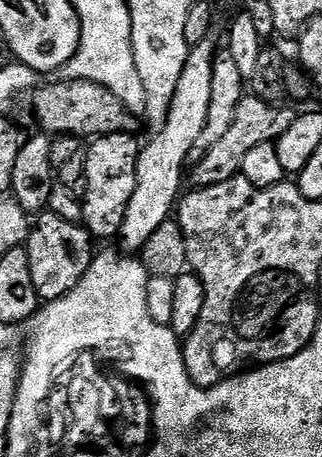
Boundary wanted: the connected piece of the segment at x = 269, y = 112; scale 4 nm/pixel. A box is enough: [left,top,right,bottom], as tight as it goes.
[191,94,294,189]

